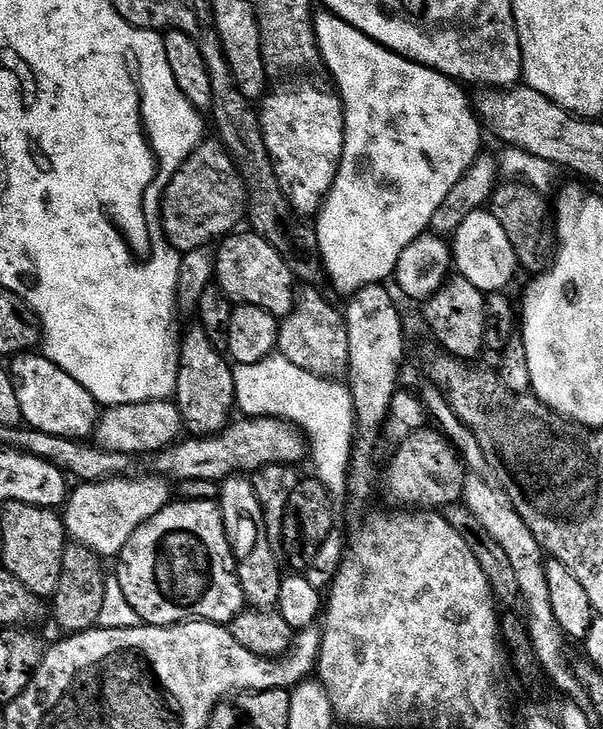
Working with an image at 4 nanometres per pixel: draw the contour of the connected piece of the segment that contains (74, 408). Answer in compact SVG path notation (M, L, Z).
M32 350L11 357L10 364L12 384L18 394L20 419L29 429L61 438L89 437L93 433L98 419L97 402L77 380L66 374L66 370L42 354L36 353L35 356Z

